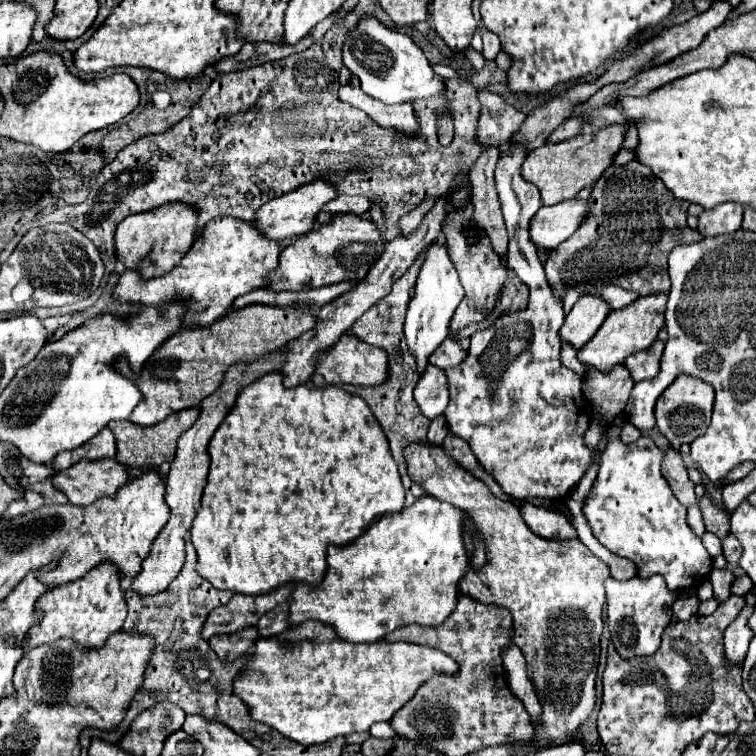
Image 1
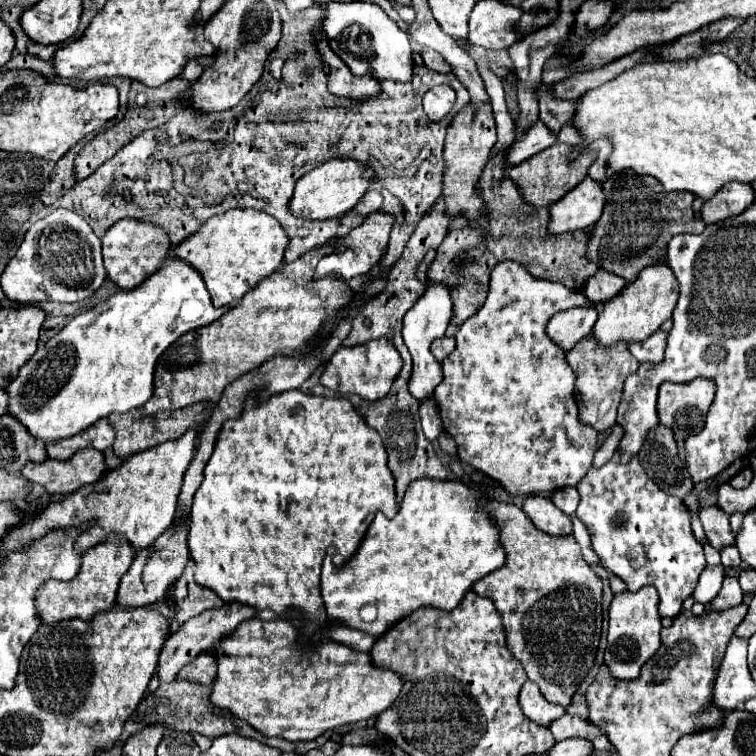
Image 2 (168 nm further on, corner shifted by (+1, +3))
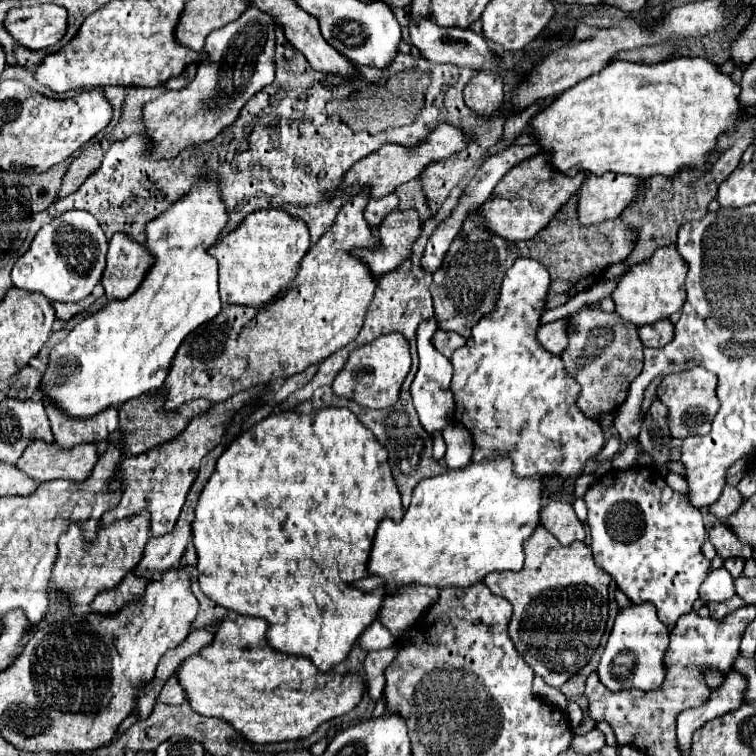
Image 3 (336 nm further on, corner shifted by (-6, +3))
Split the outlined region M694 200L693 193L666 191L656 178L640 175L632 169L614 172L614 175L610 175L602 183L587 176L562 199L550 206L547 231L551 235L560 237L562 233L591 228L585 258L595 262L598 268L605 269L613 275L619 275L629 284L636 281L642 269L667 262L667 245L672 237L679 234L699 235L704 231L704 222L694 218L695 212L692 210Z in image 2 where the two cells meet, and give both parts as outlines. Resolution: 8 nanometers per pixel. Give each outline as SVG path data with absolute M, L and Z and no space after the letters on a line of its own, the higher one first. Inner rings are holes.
M632 169L614 172L614 175L610 175L601 184L605 195L603 211L599 221L596 221L591 230L585 258L595 262L598 268L624 278L627 284L636 281L642 269L667 262L667 245L672 237L679 234L699 235L705 229L704 222L694 218L692 202L695 200L695 195L693 193L666 191L656 178L640 175Z
M585 177L550 206L548 233L560 237L562 233L592 229L602 215L604 200L602 184Z

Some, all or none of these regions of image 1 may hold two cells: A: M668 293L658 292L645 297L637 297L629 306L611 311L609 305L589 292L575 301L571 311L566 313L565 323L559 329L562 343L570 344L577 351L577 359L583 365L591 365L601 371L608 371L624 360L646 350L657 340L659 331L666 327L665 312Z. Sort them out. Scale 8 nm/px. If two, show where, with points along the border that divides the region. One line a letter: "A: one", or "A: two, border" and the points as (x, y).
A: two, border (611, 311), (604, 318), (595, 333), (578, 350)

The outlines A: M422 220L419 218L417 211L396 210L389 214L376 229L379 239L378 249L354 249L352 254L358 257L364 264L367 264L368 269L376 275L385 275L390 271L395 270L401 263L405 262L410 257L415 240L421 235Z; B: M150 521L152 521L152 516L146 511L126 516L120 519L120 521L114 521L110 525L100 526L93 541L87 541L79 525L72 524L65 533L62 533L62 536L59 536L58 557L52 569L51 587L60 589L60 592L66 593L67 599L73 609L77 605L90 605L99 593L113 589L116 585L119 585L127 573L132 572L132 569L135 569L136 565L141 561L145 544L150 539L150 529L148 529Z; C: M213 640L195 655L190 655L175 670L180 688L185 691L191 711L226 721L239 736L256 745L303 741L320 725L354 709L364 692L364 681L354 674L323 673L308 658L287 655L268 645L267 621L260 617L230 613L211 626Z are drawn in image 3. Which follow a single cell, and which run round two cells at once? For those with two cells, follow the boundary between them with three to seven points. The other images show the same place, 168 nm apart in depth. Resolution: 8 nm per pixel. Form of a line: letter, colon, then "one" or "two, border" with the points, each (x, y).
A: one
B: one
C: one

